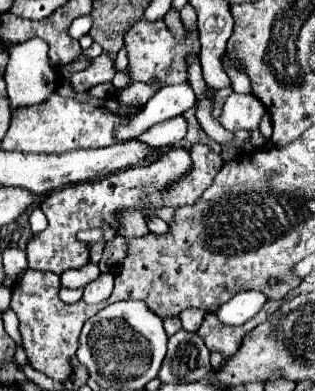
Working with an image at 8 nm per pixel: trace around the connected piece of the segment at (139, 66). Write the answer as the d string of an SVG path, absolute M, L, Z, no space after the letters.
M139 20L129 28L125 34L125 46L129 52L129 72L133 82L151 82L153 78L161 80L163 86L167 84L177 84L187 80L187 57L196 53L199 54L201 45L197 34L187 32L187 38L183 44L179 44L173 34L167 30L163 20L157 22L147 22Z

